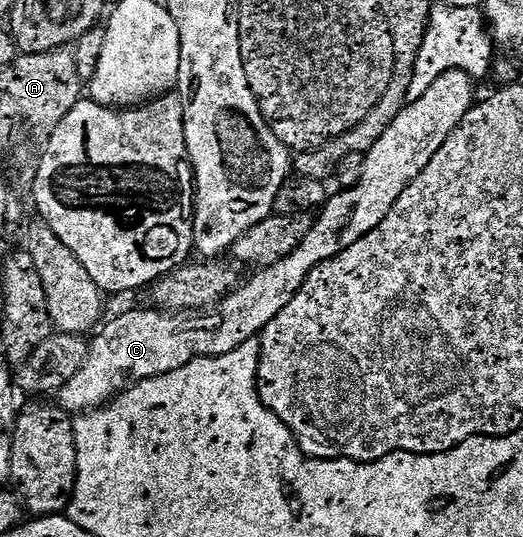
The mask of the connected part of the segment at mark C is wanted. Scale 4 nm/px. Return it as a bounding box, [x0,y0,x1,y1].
[57,70,476,412]

